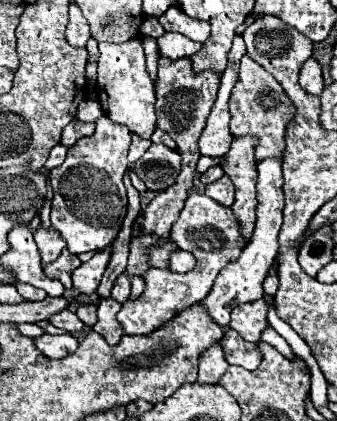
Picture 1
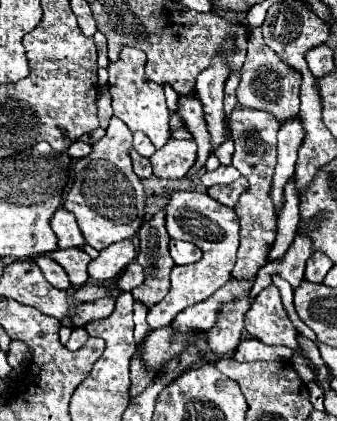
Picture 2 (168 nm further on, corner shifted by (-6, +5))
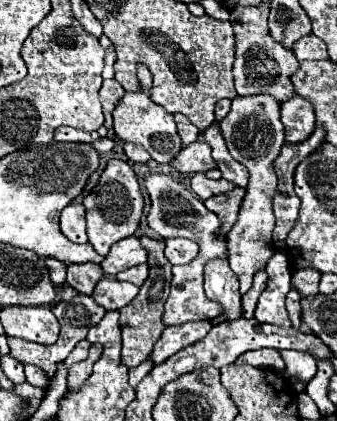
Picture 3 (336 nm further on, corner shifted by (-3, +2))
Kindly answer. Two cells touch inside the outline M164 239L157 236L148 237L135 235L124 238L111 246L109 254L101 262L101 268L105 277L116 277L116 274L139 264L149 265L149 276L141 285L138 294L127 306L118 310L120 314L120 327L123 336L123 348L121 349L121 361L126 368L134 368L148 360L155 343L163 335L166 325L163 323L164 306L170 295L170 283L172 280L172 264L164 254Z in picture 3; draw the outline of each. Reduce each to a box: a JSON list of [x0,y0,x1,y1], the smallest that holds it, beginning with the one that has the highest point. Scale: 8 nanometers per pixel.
[[101,236,147,277],[118,235,172,369]]

